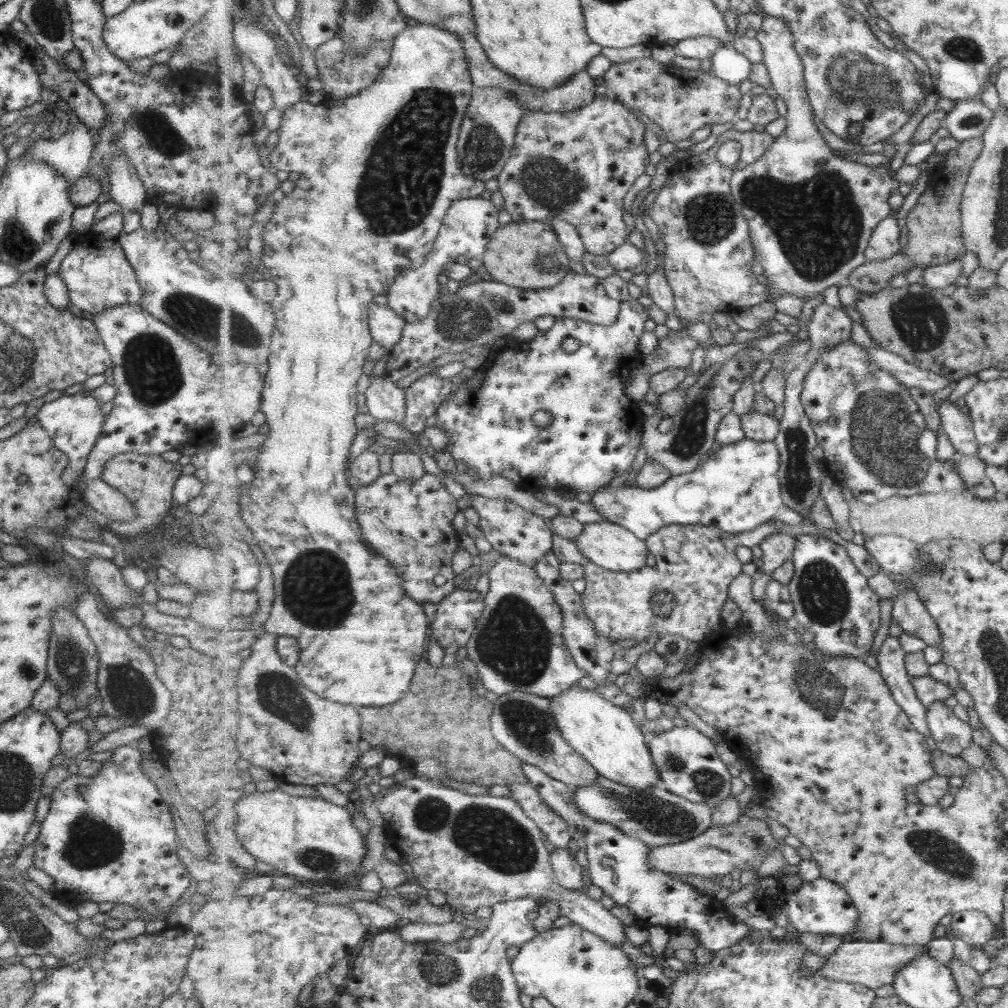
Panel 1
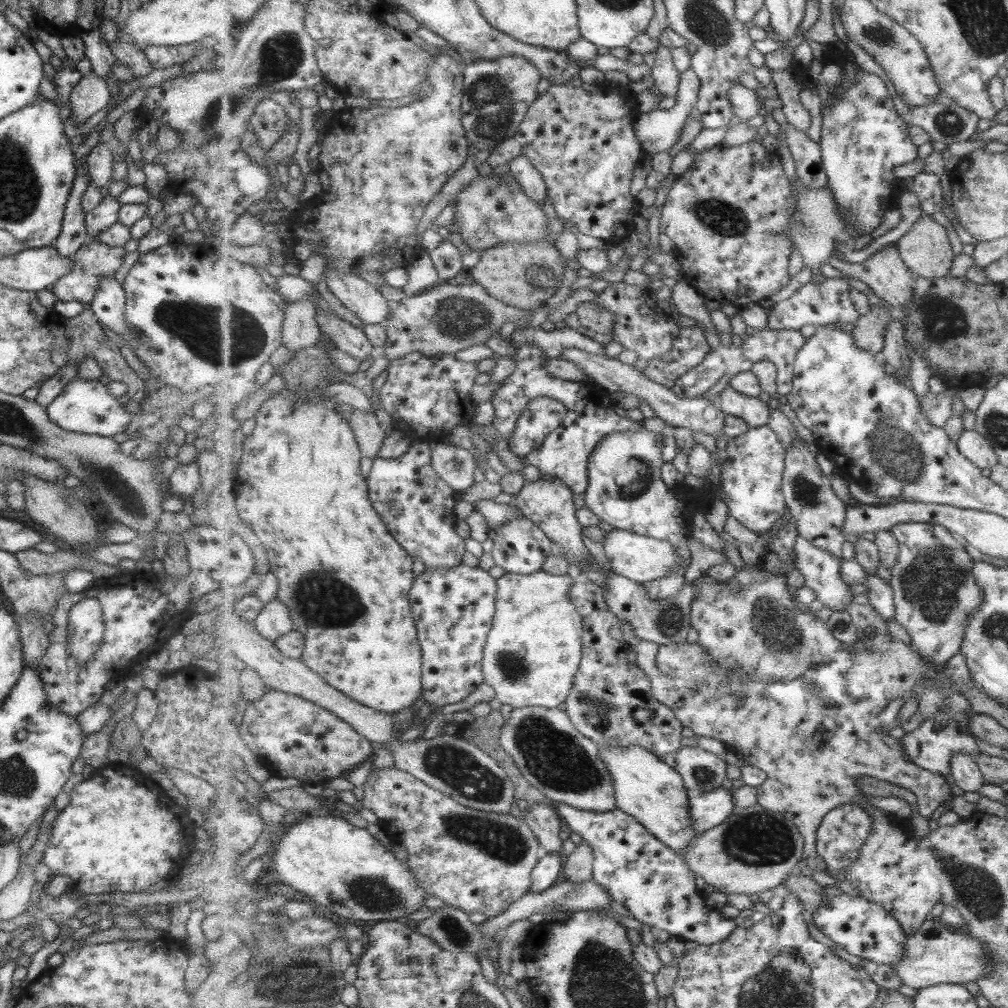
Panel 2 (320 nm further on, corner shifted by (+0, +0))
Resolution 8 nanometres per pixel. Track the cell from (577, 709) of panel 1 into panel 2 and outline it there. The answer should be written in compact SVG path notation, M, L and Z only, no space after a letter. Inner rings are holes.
M603 745L599 748L599 760L607 766L613 776L616 790L617 807L634 816L647 830L670 846L680 855L690 848L690 844L698 838L698 832L692 823L689 812L691 793L686 788L682 774L676 768L665 764L657 755L643 747L611 747Z

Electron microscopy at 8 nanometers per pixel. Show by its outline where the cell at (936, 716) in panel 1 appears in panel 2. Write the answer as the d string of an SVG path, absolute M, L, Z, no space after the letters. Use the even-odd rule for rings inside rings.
M959 753L953 756L951 770L950 781L956 787L957 792L977 793L981 790L981 786L987 783L975 758L969 755Z

